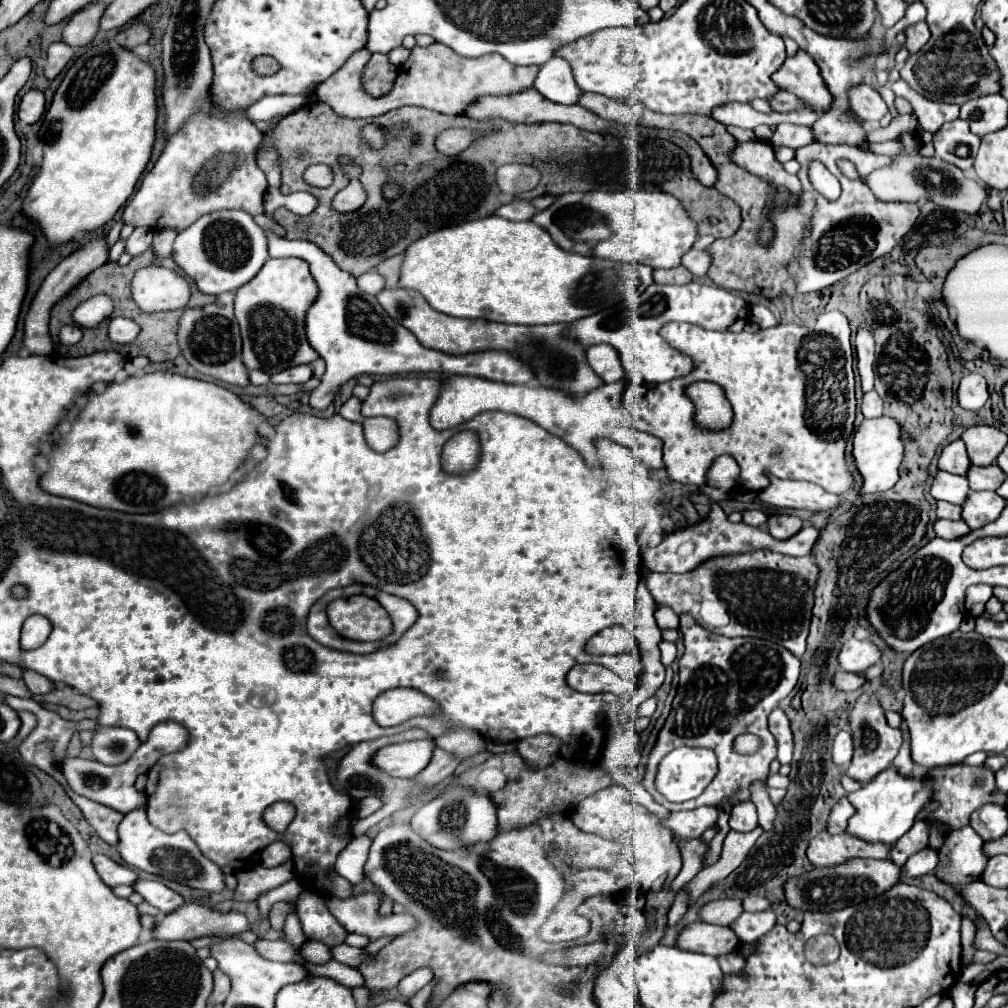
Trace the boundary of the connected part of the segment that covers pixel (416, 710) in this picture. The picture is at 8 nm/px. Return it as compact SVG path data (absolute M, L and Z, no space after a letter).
M391 689L373 703L375 721L383 727L399 725L411 717L429 715L433 711L435 703L415 689Z

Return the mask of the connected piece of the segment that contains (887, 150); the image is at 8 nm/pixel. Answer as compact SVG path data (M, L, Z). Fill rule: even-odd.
M887 141L884 143L869 144L868 149L874 154L895 156L901 152L901 145L896 141Z

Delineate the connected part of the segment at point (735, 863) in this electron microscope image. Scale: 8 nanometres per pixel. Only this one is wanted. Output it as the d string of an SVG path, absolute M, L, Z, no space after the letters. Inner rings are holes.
M757 827L751 833L729 831L729 835L723 841L723 851L721 851L719 861L715 865L709 865L707 869L703 869L693 881L687 883L687 891L691 895L689 903L693 903L711 883L721 881L727 877L727 873L735 871L735 867L739 867L739 863L745 859L747 851L753 847L753 843L759 839L761 833L763 833L761 827Z

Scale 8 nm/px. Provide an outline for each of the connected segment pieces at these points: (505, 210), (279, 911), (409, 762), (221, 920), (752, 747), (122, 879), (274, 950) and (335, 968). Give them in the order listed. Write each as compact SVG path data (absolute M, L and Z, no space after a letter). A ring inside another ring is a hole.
M513 201L513 203L501 205L493 215L509 219L509 221L523 221L523 219L529 219L533 213L535 209L531 207L529 201Z
M275 903L271 913L269 913L269 922L277 931L283 929L283 923L285 923L285 917L295 911L295 905L293 903Z
M433 739L395 743L379 749L373 755L371 763L375 763L377 769L383 769L383 773L391 777L411 779L427 767L427 763L431 761L433 749L435 749Z
M185 903L173 913L159 917L157 927L153 929L153 937L163 941L193 941L205 935L233 935L248 930L248 920L243 913L221 913L207 905Z
M742 734L735 739L735 749L739 753L751 753L751 751L756 751L759 745L759 738L753 734Z
M95 855L93 857L93 865L95 865L99 877L103 879L103 883L109 885L111 889L117 887L117 885L135 885L135 881L139 879L133 869L113 861L107 855Z
M277 939L277 941L255 941L255 949L259 951L261 957L269 959L269 961L297 961L297 963L305 963L303 957L299 955L299 951L291 949L291 945L287 945L285 941Z
M329 961L329 963L323 963L323 965L307 963L307 971L309 971L309 975L335 979L335 981L339 981L341 985L345 985L349 989L365 987L365 981L363 981L363 977L357 969L351 969L351 967L347 967L343 963L337 963L337 961Z

